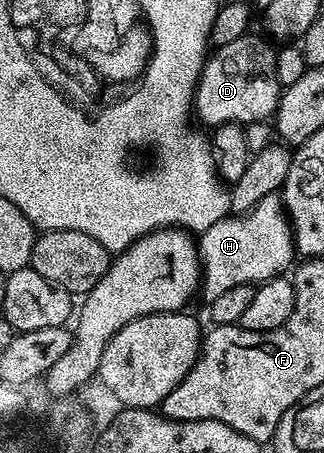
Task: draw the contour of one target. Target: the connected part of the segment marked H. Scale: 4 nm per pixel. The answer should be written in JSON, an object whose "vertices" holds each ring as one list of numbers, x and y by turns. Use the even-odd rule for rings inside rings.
{"vertices":[[279,195,262,198,262,202,258,202,258,206,254,206,249,212,223,216,218,222,214,222,214,226,210,226,210,230,199,233,198,247,202,269,202,296,204,292,205,301,218,298,218,294,223,294,233,286,259,286,266,280,287,273,298,256,296,244,292,240,292,221,284,211,284,202]]}

